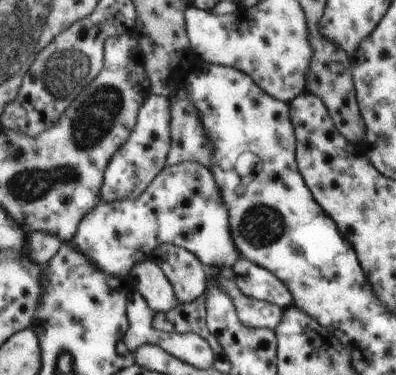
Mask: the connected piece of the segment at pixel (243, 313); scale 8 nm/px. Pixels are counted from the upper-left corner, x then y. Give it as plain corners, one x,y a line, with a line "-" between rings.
233,276
232,278
224,277
219,284
230,295
240,323
252,329
268,328
274,330
282,321
285,309
279,305
244,295
236,285

